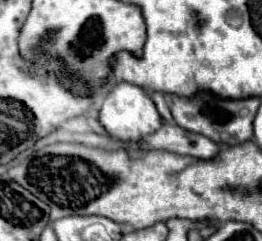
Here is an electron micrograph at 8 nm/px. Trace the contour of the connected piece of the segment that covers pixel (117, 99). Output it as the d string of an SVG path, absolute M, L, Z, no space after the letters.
M127 81L113 85L111 91L105 95L105 101L99 111L99 121L109 131L109 135L117 141L127 141L127 139L139 141L141 137L155 133L161 127L161 115L155 107L153 99L139 85L133 85Z

